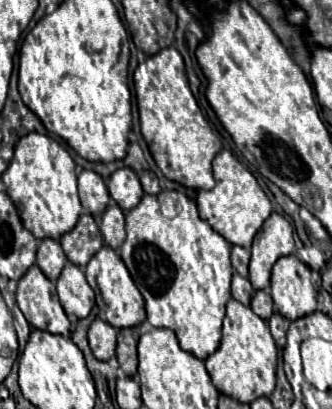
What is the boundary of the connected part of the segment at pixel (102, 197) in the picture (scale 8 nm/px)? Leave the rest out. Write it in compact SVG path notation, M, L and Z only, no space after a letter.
M83 169L77 175L77 179L79 179L79 197L83 209L89 211L93 217L99 217L111 201L103 177L91 169Z

